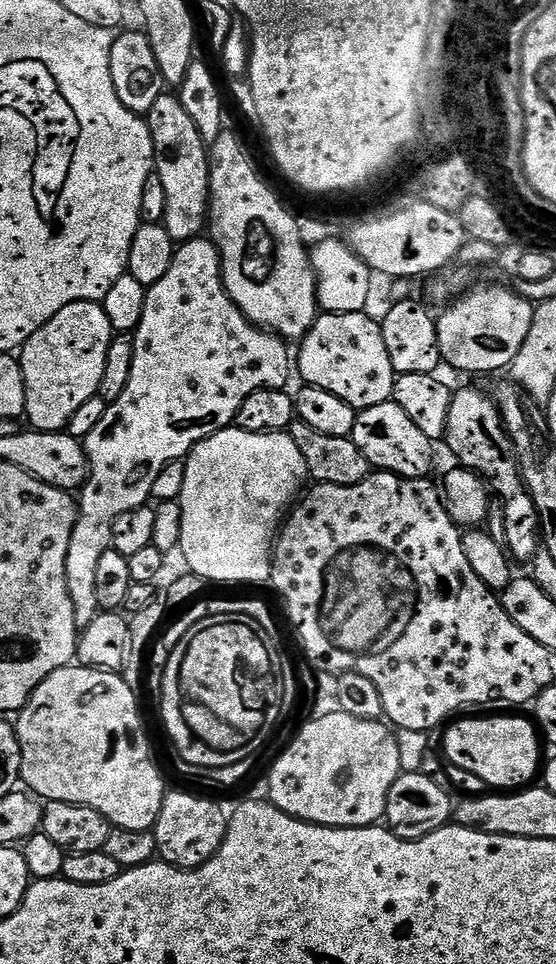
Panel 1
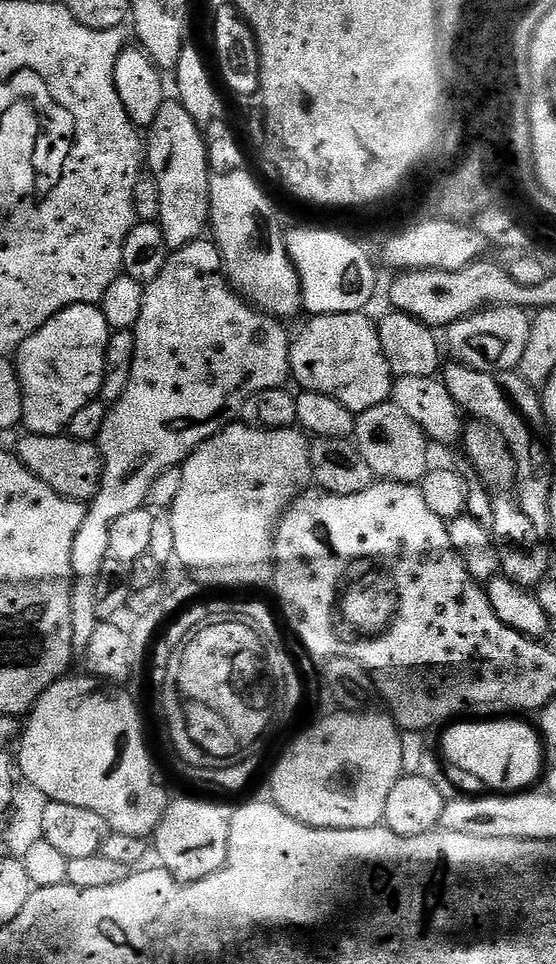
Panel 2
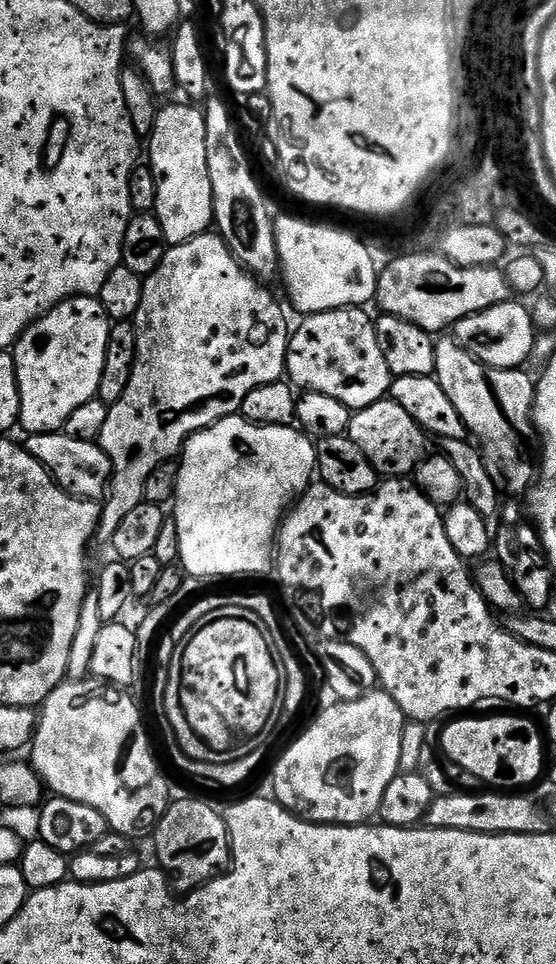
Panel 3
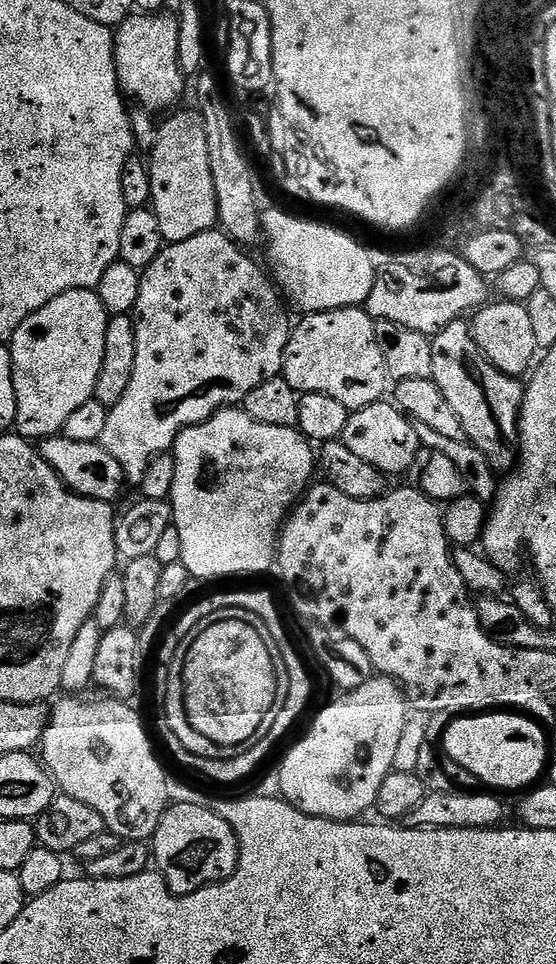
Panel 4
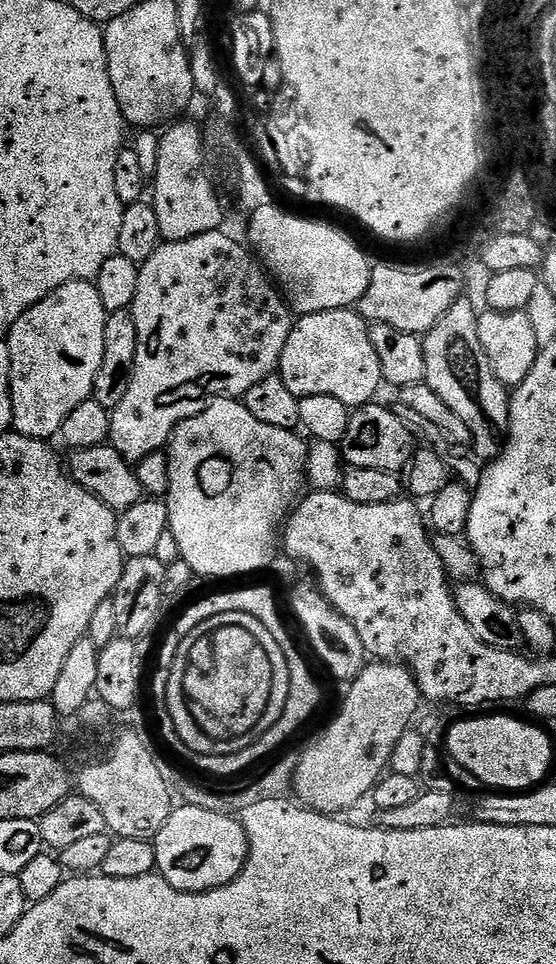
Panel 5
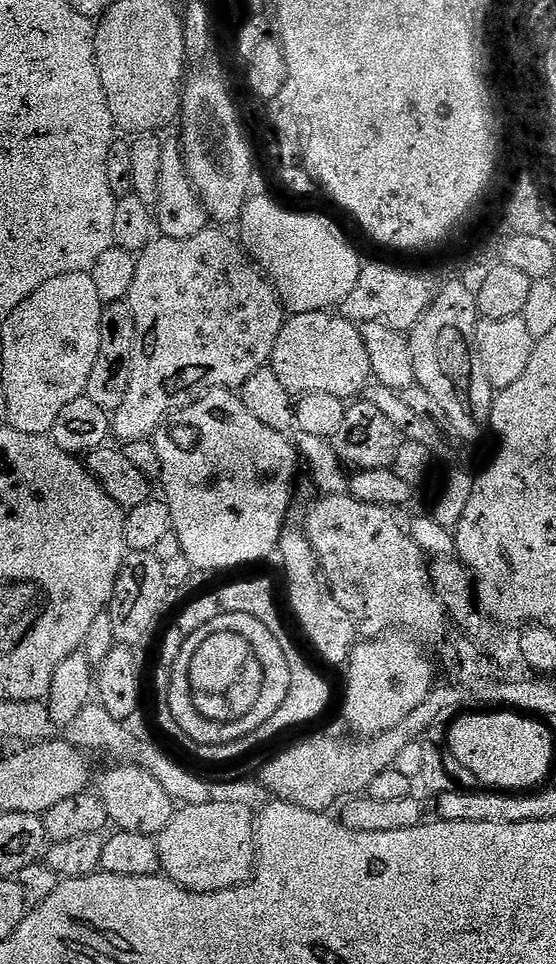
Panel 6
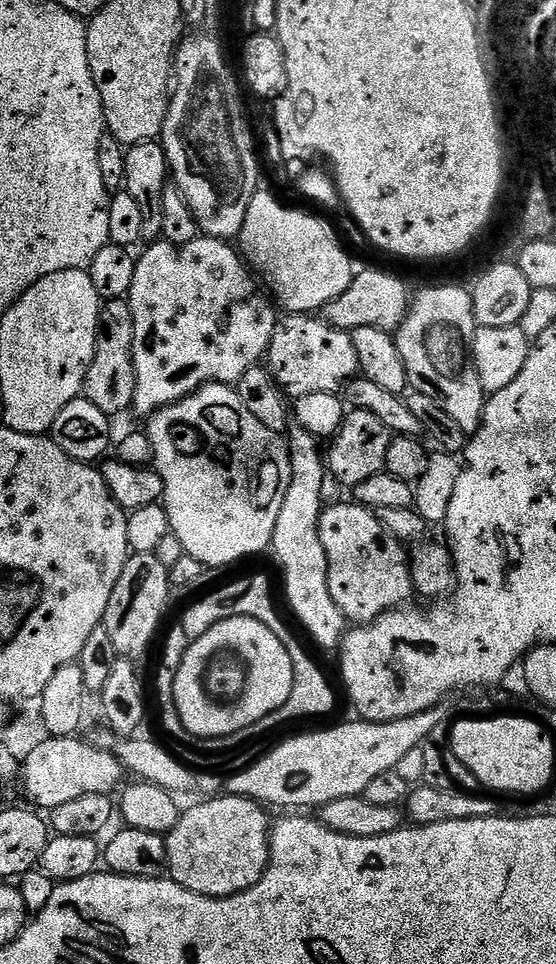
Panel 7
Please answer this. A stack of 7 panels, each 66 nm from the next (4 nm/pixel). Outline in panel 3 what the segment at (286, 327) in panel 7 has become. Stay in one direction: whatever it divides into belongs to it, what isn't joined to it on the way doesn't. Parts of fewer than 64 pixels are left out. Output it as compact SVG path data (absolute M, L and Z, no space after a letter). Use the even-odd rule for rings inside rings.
M363 307L339 308L329 312L313 312L305 315L300 325L288 337L288 367L286 376L297 389L304 392L327 394L330 398L338 398L347 408L359 410L366 406L374 406L374 402L385 399L392 391L394 379L390 366L386 366L386 358L382 354L382 346L378 346L378 334L373 317L367 316Z

